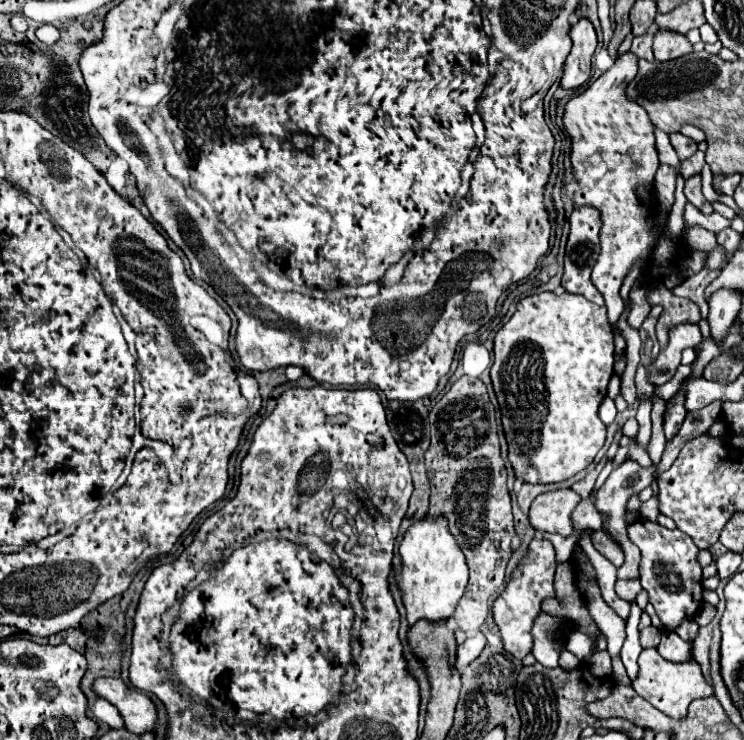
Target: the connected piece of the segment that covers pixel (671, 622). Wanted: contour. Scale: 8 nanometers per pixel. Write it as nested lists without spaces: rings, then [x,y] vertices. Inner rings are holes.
[[[636,520],[628,526],[628,538],[640,548],[640,580],[642,588],[648,592],[652,606],[662,622],[662,628],[672,632],[684,618],[696,614],[702,604],[702,566],[698,562],[698,548],[692,544],[690,536],[684,536],[680,530],[668,530],[656,522]]]

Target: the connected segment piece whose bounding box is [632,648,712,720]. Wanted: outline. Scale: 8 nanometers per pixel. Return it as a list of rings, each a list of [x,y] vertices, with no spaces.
[[[648,648],[648,650],[642,650],[638,664],[640,664],[640,672],[638,672],[638,678],[632,682],[632,688],[636,690],[638,696],[648,700],[654,708],[658,708],[660,712],[664,712],[674,720],[680,720],[686,716],[686,710],[692,700],[712,694],[712,686],[706,682],[700,666],[694,660],[686,664],[668,662],[658,654],[656,648]]]

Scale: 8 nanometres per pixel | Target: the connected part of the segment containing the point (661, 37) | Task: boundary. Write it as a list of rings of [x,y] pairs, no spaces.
[[[654,32],[654,56],[658,62],[674,60],[692,52],[690,40],[680,32]]]

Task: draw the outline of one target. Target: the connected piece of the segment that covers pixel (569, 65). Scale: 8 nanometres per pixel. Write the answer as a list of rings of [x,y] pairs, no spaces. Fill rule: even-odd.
[[[580,18],[572,30],[572,50],[564,62],[564,76],[560,80],[562,88],[578,88],[590,78],[590,60],[596,50],[596,32],[588,18]]]

